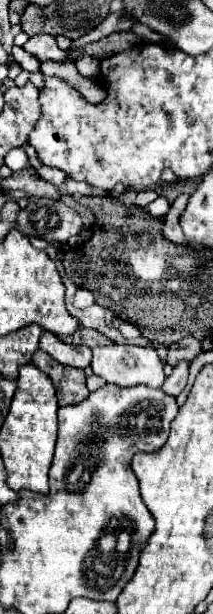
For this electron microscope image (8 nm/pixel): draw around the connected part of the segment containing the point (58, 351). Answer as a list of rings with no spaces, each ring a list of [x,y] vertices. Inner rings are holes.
[[[44,331],[40,337],[40,349],[46,351],[50,357],[54,357],[62,365],[86,369],[92,359],[92,351],[86,345],[68,345],[60,341],[54,333]]]

